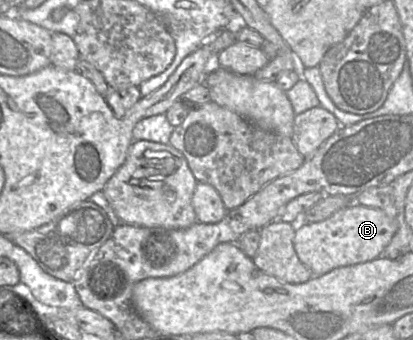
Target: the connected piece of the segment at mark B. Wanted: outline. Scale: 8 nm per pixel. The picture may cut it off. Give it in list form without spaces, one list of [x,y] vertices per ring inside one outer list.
[[[350,203],[329,218],[306,223],[295,231],[294,249],[300,261],[311,271],[312,277],[322,276],[333,269],[351,266],[380,257],[396,232],[396,223],[381,209]]]

